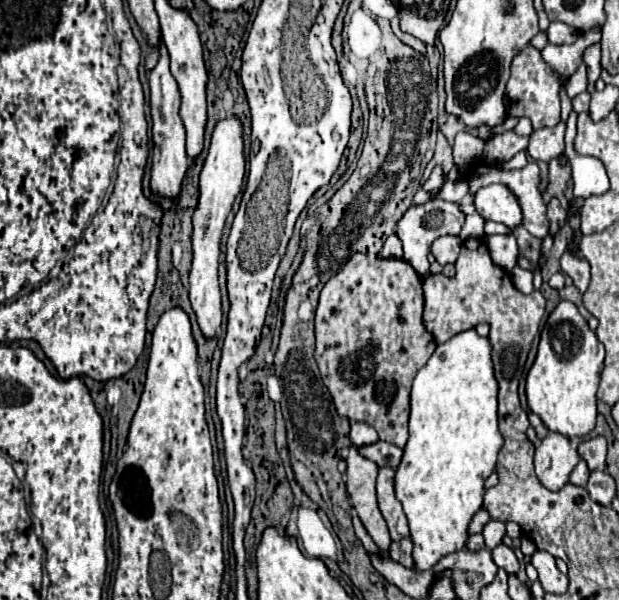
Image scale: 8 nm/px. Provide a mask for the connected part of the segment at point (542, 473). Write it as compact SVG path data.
M550 432L542 444L536 448L536 458L534 458L534 466L536 466L536 476L538 480L552 492L558 492L566 482L570 472L574 470L574 466L580 462L580 456L576 452L576 448L570 446L570 440L558 432Z

